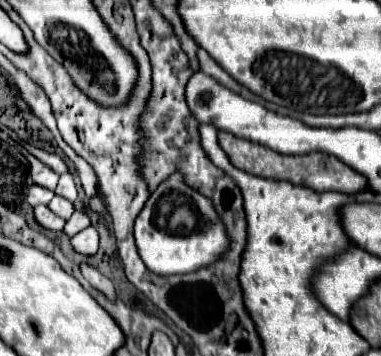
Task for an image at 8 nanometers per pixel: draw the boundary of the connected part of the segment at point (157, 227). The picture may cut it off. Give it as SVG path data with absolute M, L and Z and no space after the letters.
M179 173L171 175L147 199L135 219L137 253L149 271L157 275L177 275L197 271L219 259L227 251L229 239L211 201L183 183Z

